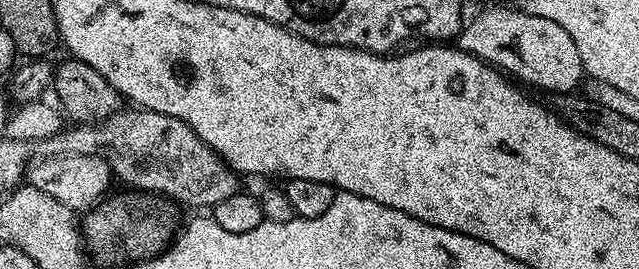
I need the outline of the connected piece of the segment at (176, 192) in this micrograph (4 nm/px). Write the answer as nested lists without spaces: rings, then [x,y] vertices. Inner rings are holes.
[[[124,107],[114,112],[104,121],[97,123],[76,123],[63,128],[53,137],[42,142],[43,156],[65,157],[66,155],[94,155],[100,157],[112,168],[112,176],[117,182],[125,181],[125,186],[136,191],[153,195],[163,195],[181,206],[193,205],[196,211],[205,205],[211,207],[222,203],[222,199],[230,199],[230,195],[238,192],[237,174],[222,160],[182,119],[174,119],[174,115],[162,115],[158,111],[139,107]]]

